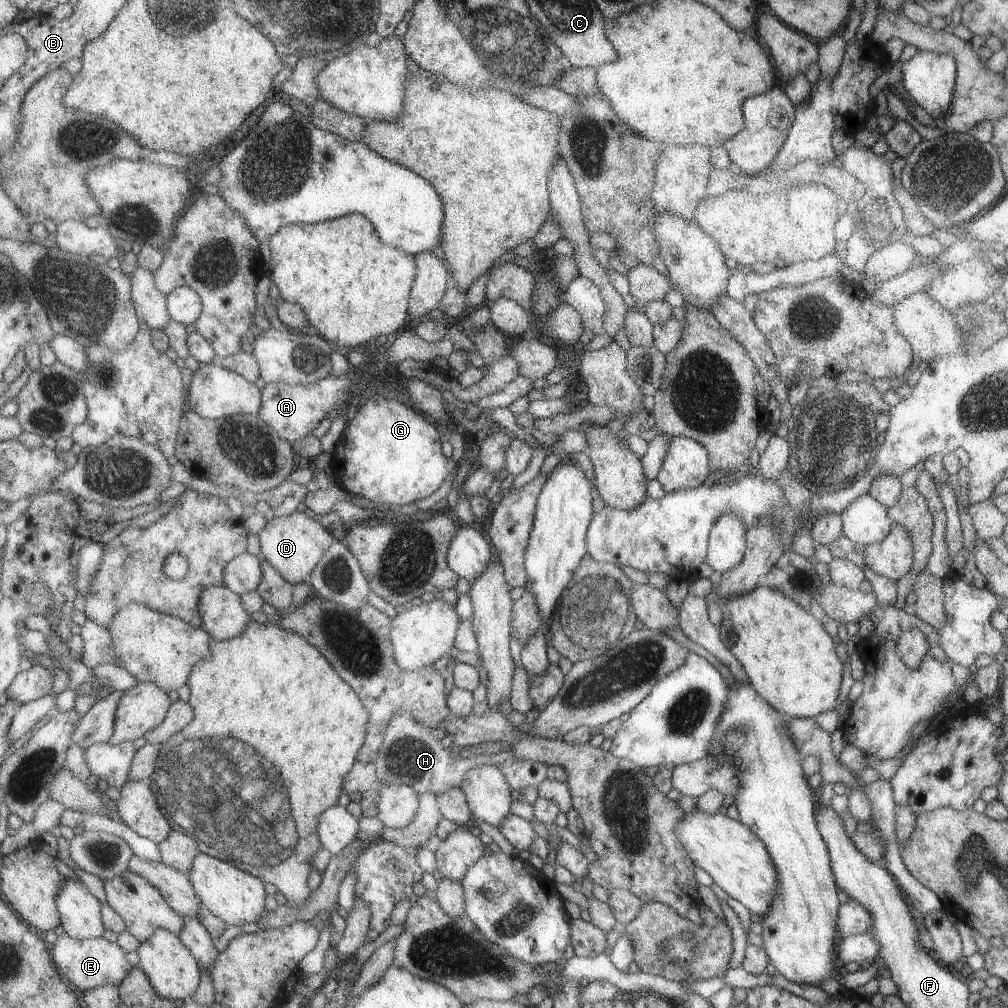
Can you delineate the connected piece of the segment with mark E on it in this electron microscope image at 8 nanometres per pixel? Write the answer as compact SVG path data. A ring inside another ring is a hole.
M63 933L52 946L52 960L73 985L82 992L101 988L105 985L118 986L133 972L131 962L125 956L127 952L116 942L109 942L105 938L75 940L69 934Z

